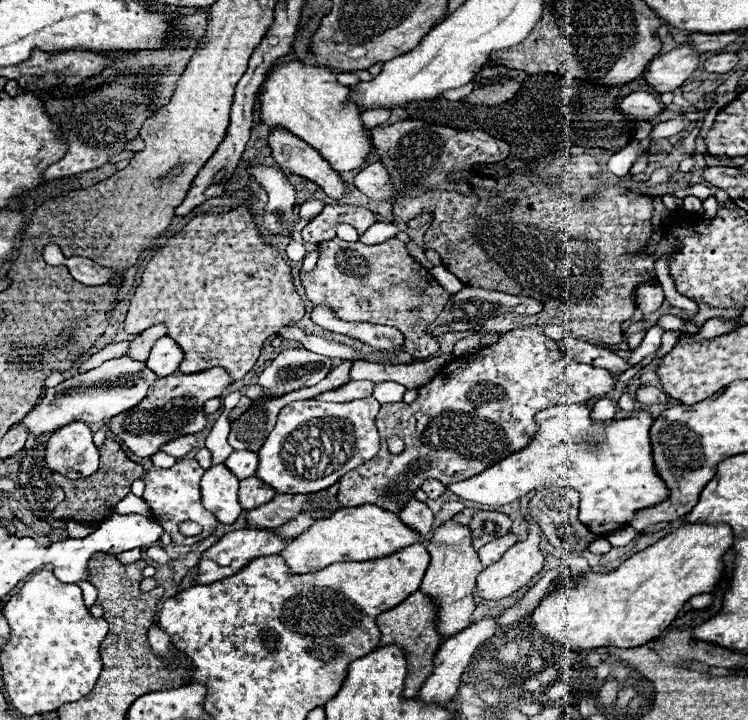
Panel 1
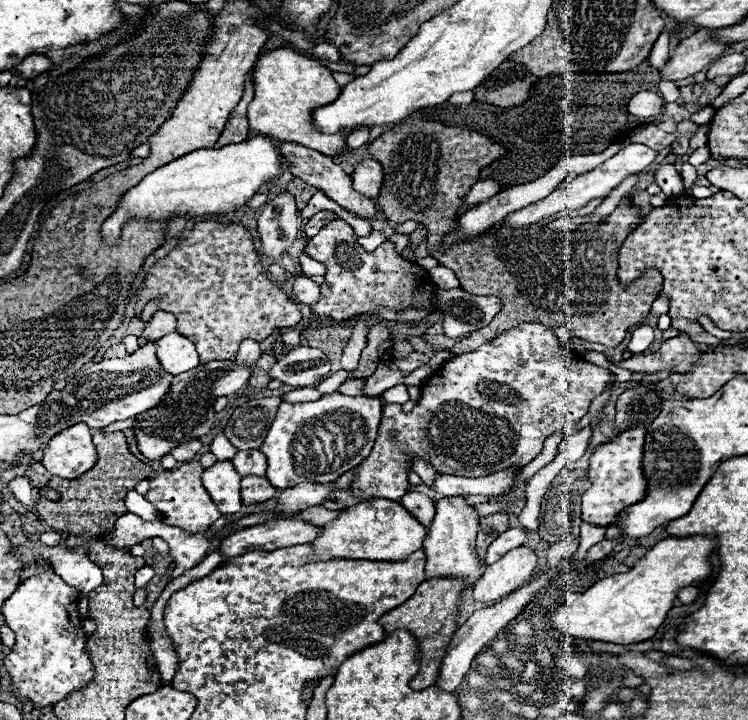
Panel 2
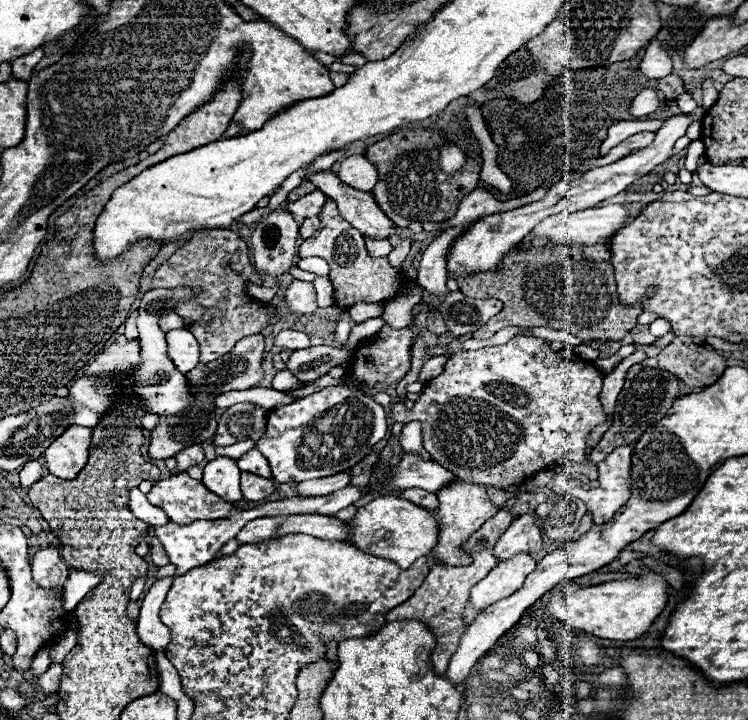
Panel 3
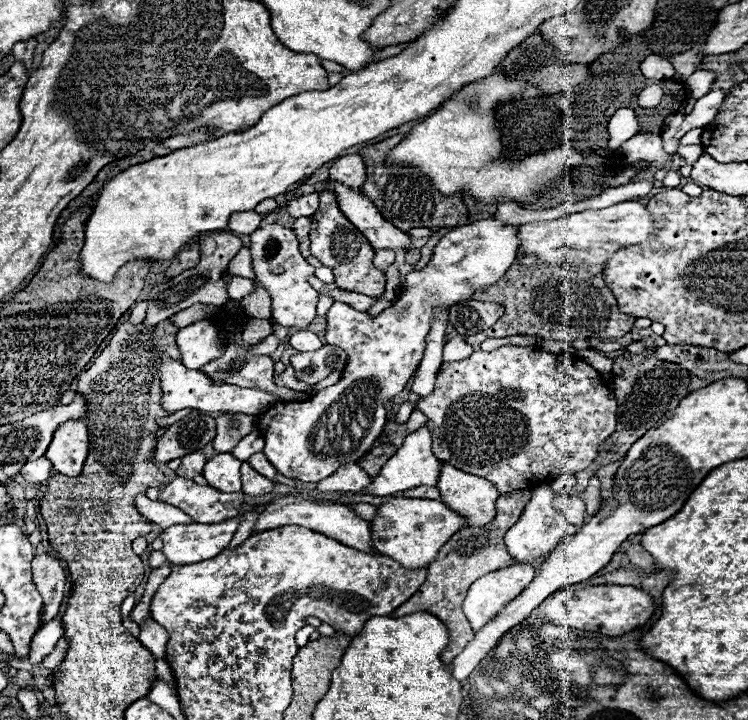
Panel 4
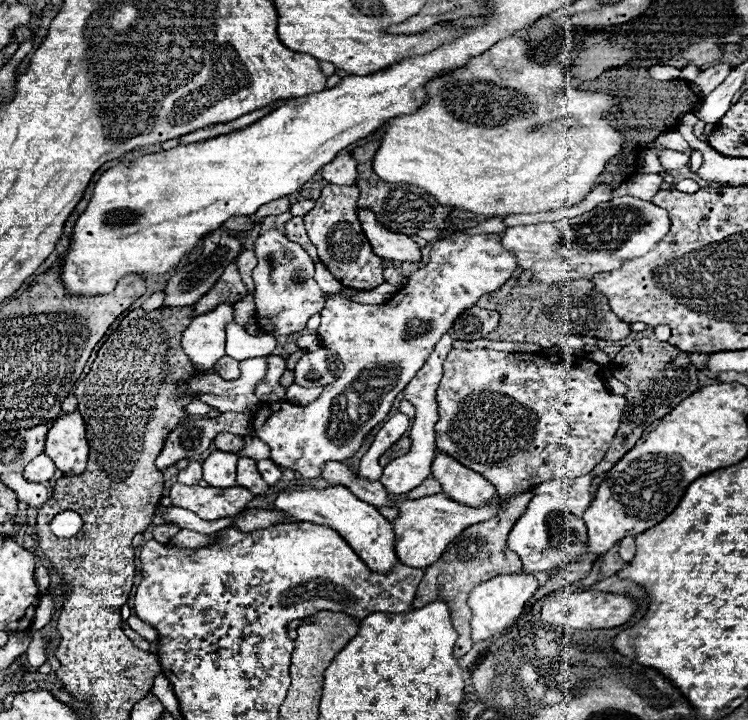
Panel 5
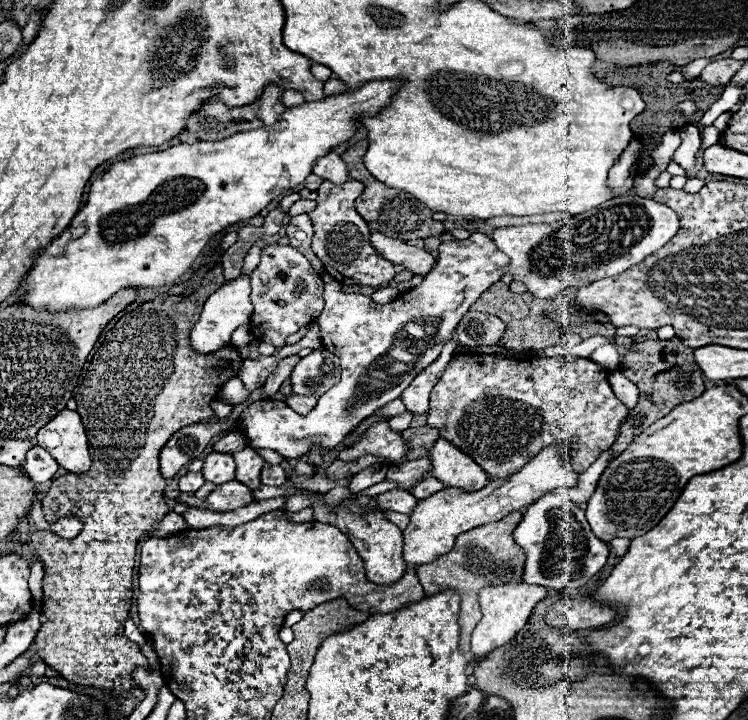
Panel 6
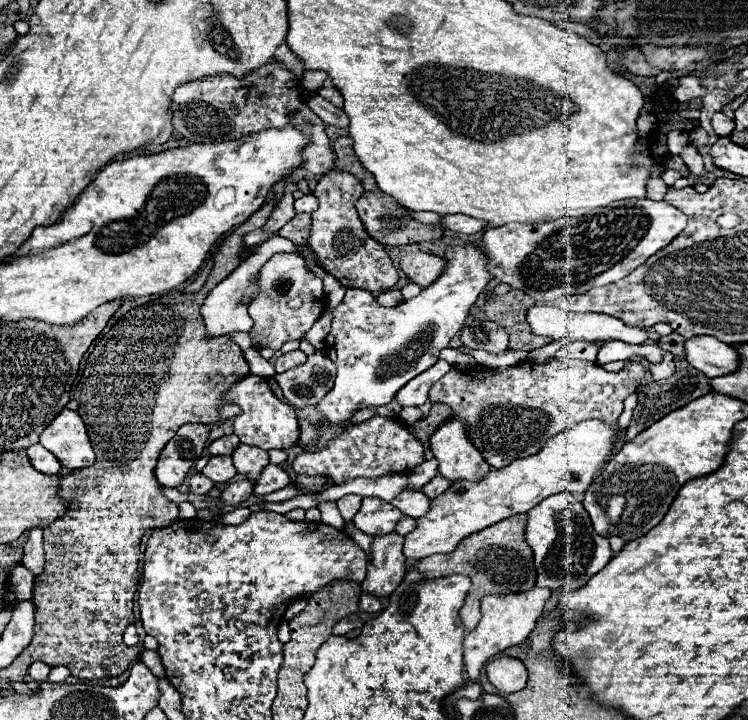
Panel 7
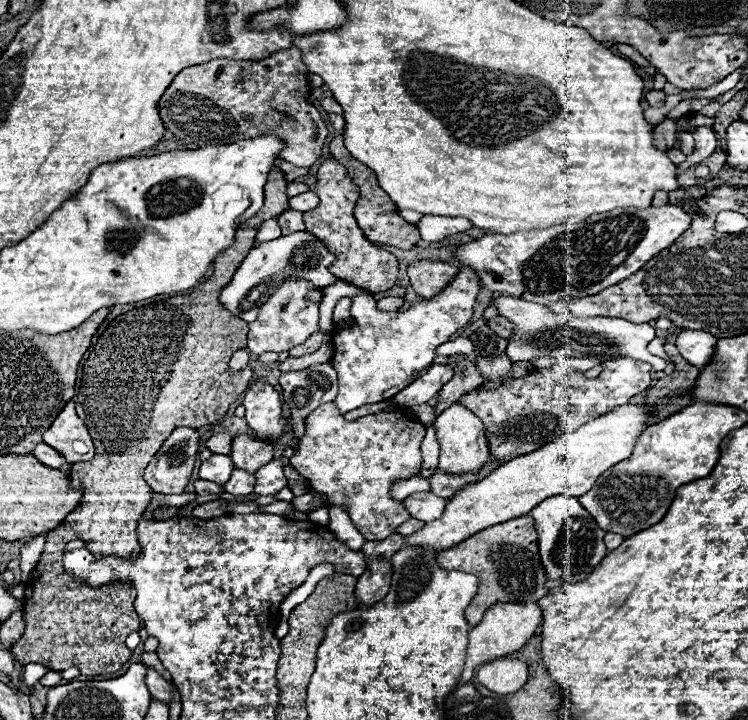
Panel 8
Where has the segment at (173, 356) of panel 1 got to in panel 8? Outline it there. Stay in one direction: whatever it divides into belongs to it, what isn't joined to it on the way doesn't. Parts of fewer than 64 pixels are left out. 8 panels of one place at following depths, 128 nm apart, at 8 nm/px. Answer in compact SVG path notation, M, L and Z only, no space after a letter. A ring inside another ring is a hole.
M294 232L288 236L274 238L270 242L258 244L252 248L252 252L244 258L240 268L236 270L232 282L222 290L220 298L224 308L234 312L246 322L254 322L260 306L272 296L272 292L278 288L282 280L308 280L314 284L314 278L336 278L328 272L328 266L336 260L336 254L326 248L322 240L312 236L310 232ZM342 298L342 300L336 304L334 316L332 316L336 328L348 328L348 326L350 326L350 322L352 322L352 316L350 316L350 304L352 304L350 298Z

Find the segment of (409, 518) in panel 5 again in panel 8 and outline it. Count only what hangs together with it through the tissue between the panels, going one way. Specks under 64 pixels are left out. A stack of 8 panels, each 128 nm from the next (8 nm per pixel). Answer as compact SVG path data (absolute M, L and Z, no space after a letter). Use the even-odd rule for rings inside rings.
M624 404L620 408L614 408L612 412L552 440L550 444L498 466L484 480L464 486L452 496L448 508L444 510L444 516L432 524L426 524L420 532L408 536L406 544L446 550L484 528L530 514L536 504L550 496L582 496L608 468L632 454L638 436L648 426L650 410L646 404Z

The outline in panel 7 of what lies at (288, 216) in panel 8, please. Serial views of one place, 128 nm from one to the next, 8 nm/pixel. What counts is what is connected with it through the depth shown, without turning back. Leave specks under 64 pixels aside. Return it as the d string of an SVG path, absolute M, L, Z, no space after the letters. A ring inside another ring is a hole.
M296 214L286 226L282 226L282 230L278 234L288 240L296 240L296 244L304 246L304 244L308 244L308 236L310 236L308 224L310 224L308 214Z

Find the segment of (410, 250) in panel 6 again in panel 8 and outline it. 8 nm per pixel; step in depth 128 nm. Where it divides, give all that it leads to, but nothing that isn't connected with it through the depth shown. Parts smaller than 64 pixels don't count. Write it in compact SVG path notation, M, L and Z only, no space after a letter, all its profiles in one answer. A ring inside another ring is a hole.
M420 260L412 266L408 266L408 276L414 292L430 300L438 296L458 274L458 266L452 266L448 262L432 262L432 260Z

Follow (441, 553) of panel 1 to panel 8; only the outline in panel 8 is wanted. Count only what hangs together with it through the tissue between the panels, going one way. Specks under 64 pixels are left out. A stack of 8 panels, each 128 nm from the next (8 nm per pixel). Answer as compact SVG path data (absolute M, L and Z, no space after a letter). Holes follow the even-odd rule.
M454 404L448 410L444 410L436 422L436 438L440 444L440 464L438 468L448 474L464 474L464 472L478 472L484 464L490 460L490 450L488 450L488 438L484 424L476 414L472 414L468 408L462 404Z

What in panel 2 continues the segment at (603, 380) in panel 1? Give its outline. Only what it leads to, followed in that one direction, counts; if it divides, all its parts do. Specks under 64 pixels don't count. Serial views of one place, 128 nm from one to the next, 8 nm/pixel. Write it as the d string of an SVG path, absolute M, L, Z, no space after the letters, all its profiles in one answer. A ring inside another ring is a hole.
M524 322L482 344L478 350L458 354L440 366L424 382L422 396L412 412L404 414L400 404L386 404L376 444L368 460L358 466L358 474L350 490L360 498L400 500L408 492L408 466L414 456L428 460L436 472L466 478L490 476L506 468L524 468L542 452L542 444L548 436L556 432L562 432L564 436L580 432L578 422L588 412L592 398L606 388L606 380L610 380L610 370L584 360L574 360L560 346L552 328ZM394 430L398 432L396 442L390 438L390 432Z

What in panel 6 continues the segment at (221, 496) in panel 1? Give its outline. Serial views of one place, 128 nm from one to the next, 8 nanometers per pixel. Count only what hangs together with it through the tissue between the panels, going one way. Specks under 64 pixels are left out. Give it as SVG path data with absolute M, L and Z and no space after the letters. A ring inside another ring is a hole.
M212 452L206 456L204 460L204 468L202 474L208 482L214 484L224 484L234 480L236 476L236 464L234 458L230 454L220 454L220 452Z

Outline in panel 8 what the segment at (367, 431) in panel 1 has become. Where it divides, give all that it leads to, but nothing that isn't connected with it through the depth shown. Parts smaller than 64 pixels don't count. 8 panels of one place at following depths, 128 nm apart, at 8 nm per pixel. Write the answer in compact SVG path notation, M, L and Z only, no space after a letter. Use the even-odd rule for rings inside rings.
M460 268L454 282L440 292L440 296L414 304L406 312L380 312L370 294L352 298L352 326L340 328L332 334L332 342L336 338L336 360L332 358L330 364L336 368L340 384L334 404L338 404L340 412L346 414L364 404L388 400L412 384L416 376L422 376L422 372L432 366L436 348L444 344L444 340L450 340L458 328L470 322L478 290L480 280L472 268ZM256 382L246 392L242 406L246 408L246 422L256 438L272 442L284 432L286 420L282 418L282 402L268 382Z

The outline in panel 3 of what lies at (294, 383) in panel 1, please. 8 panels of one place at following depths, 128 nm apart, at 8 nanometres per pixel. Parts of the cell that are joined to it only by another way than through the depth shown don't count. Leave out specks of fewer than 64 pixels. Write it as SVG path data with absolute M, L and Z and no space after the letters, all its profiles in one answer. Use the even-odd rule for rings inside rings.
M310 346L304 350L292 352L286 368L294 372L302 382L314 382L320 376L328 374L334 366L342 366L350 356L350 346L332 348L332 346Z

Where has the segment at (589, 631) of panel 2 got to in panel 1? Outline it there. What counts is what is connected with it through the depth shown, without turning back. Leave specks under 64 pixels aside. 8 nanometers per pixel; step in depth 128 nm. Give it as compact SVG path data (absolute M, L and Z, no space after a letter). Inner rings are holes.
M718 522L718 524L682 524L676 532L672 532L672 534L668 534L668 536L660 538L656 544L652 544L652 546L648 546L646 550L642 550L642 552L634 554L632 558L628 558L628 560L626 560L622 566L618 566L614 572L610 572L610 574L586 572L586 576L578 580L576 588L560 586L560 588L554 590L550 596L544 596L544 598L540 600L540 604L534 608L534 612L530 614L530 620L528 620L528 622L530 622L530 626L538 628L538 632L540 632L542 636L546 636L548 640L560 642L560 644L564 644L564 646L572 646L572 648L584 648L584 650L586 650L586 648L598 648L598 646L616 646L616 648L636 648L636 646L642 646L642 644L654 640L656 636L660 636L660 634L670 626L670 622L676 618L676 614L682 610L682 604L684 604L688 598L692 598L692 596L696 596L696 594L714 592L714 588L716 588L716 584L718 584L718 580L722 578L722 572L724 572L722 556L724 556L724 552L726 552L730 546L732 546L732 530L730 530L726 524L720 524L720 522Z

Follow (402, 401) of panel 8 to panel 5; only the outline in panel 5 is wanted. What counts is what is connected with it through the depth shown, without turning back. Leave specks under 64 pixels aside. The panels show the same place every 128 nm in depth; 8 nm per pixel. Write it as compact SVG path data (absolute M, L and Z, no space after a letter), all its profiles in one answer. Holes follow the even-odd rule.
M444 334L440 338L440 342L436 344L432 356L426 360L426 364L420 368L420 372L410 380L410 384L404 388L404 398L410 400L416 408L416 418L410 430L410 438L412 438L412 448L408 454L392 460L388 466L384 466L384 474L382 474L382 484L388 492L392 494L406 494L412 488L420 486L428 476L430 476L430 466L432 460L436 456L436 440L434 440L434 424L438 420L438 412L436 412L436 388L438 382L442 378L442 362L446 360L448 352L452 350L452 336Z

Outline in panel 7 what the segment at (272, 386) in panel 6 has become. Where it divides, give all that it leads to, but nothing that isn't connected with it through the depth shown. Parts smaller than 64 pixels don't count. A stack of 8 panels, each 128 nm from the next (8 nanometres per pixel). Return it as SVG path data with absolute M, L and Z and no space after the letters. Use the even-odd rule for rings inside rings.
M294 350L294 352L282 354L282 356L276 360L276 364L274 364L276 374L282 374L282 372L286 372L286 370L290 370L290 368L296 368L296 366L304 364L306 360L308 360L308 356L306 356L302 350Z

